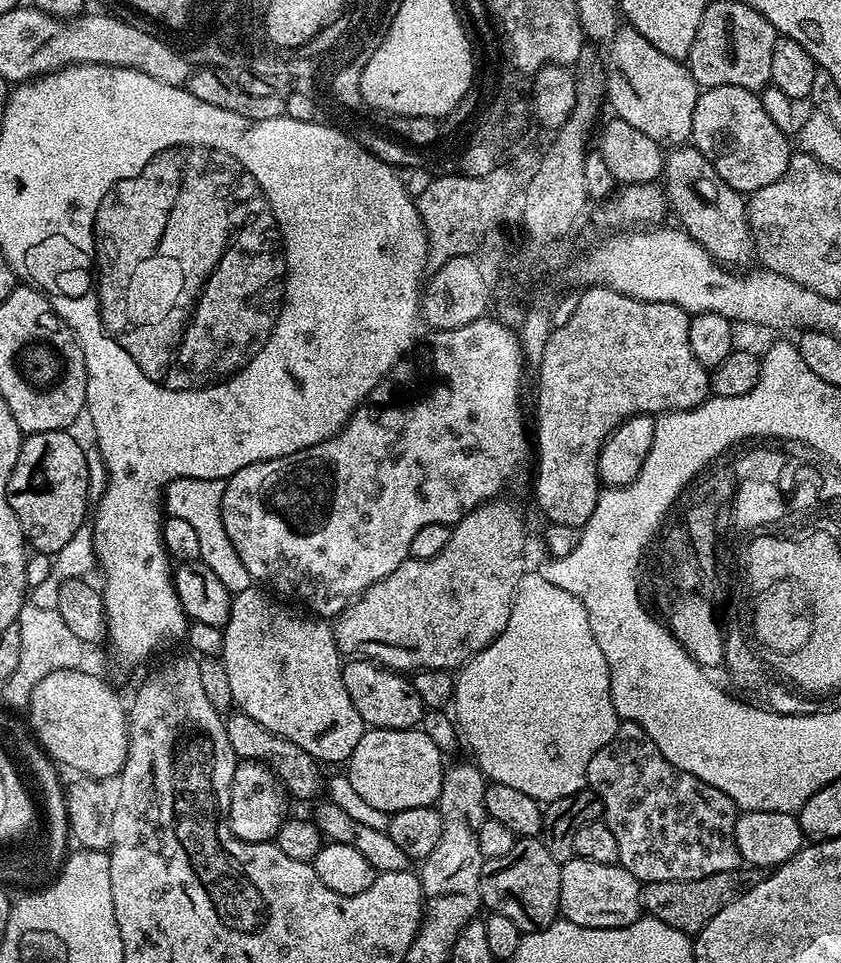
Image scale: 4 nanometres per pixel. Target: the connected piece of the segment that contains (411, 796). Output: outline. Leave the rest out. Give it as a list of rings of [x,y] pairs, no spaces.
[[[419,727],[406,730],[368,728],[358,738],[354,754],[346,762],[346,775],[354,794],[389,814],[398,810],[430,808],[439,801],[444,781],[445,761],[434,742]]]

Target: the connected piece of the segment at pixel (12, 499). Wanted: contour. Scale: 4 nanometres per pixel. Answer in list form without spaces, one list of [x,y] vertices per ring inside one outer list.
[[[68,430],[27,433],[21,439],[18,462],[14,462],[14,470],[8,479],[10,510],[14,510],[22,526],[27,547],[32,552],[41,552],[51,557],[55,557],[56,553],[62,550],[62,546],[66,546],[66,542],[70,542],[70,538],[74,538],[74,534],[78,534],[78,530],[85,527],[86,517],[90,512],[88,452],[71,436],[72,434]]]

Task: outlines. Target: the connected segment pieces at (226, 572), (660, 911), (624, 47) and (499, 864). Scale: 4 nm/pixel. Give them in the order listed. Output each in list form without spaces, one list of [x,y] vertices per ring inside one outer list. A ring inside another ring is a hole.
[[[178,478],[170,482],[162,493],[162,504],[168,516],[183,518],[198,533],[200,560],[233,594],[247,592],[253,587],[252,575],[242,566],[242,558],[238,558],[238,550],[230,542],[226,530],[222,526],[222,498],[225,481],[210,478]]]
[[[749,867],[744,871],[710,874],[706,878],[697,880],[675,880],[643,885],[643,911],[647,915],[666,922],[666,926],[674,930],[682,930],[689,934],[698,933],[706,927],[710,918],[714,918],[714,914],[718,914],[718,910],[722,910],[730,902],[737,900],[743,892],[748,892],[754,886],[758,886],[762,878],[761,869]]]
[[[620,26],[607,45],[606,100],[617,117],[634,130],[642,130],[646,138],[661,146],[684,146],[692,139],[694,106],[698,85],[681,61],[658,50],[638,30]]]
[[[521,836],[510,854],[484,861],[480,879],[481,905],[488,908],[489,913],[497,912],[502,914],[502,918],[510,918],[510,922],[514,922],[522,934],[548,928],[560,916],[560,866],[557,860],[550,858],[550,850],[546,850],[543,840],[535,836]]]

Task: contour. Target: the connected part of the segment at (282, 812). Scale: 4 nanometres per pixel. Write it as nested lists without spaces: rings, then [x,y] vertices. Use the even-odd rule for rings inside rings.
[[[255,760],[237,763],[228,795],[228,825],[236,837],[251,844],[275,841],[278,830],[289,819],[288,803],[283,783],[266,765]]]

